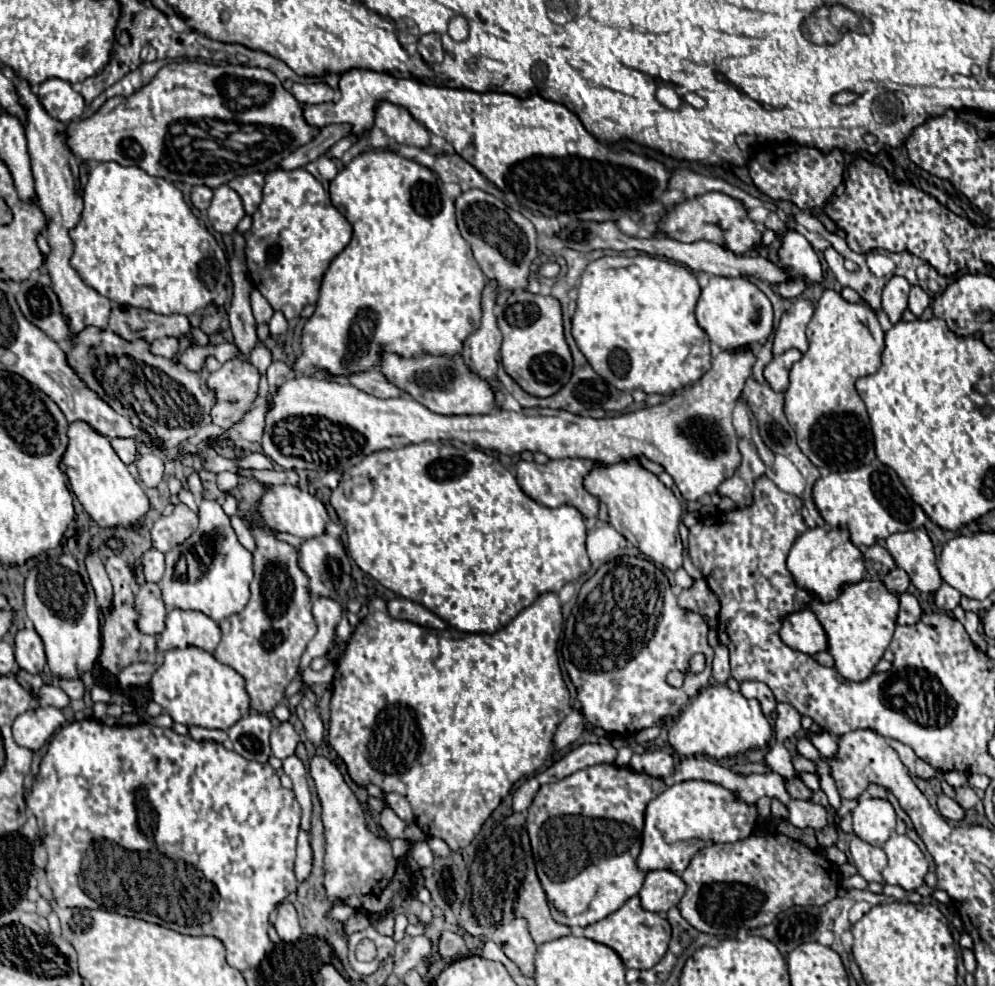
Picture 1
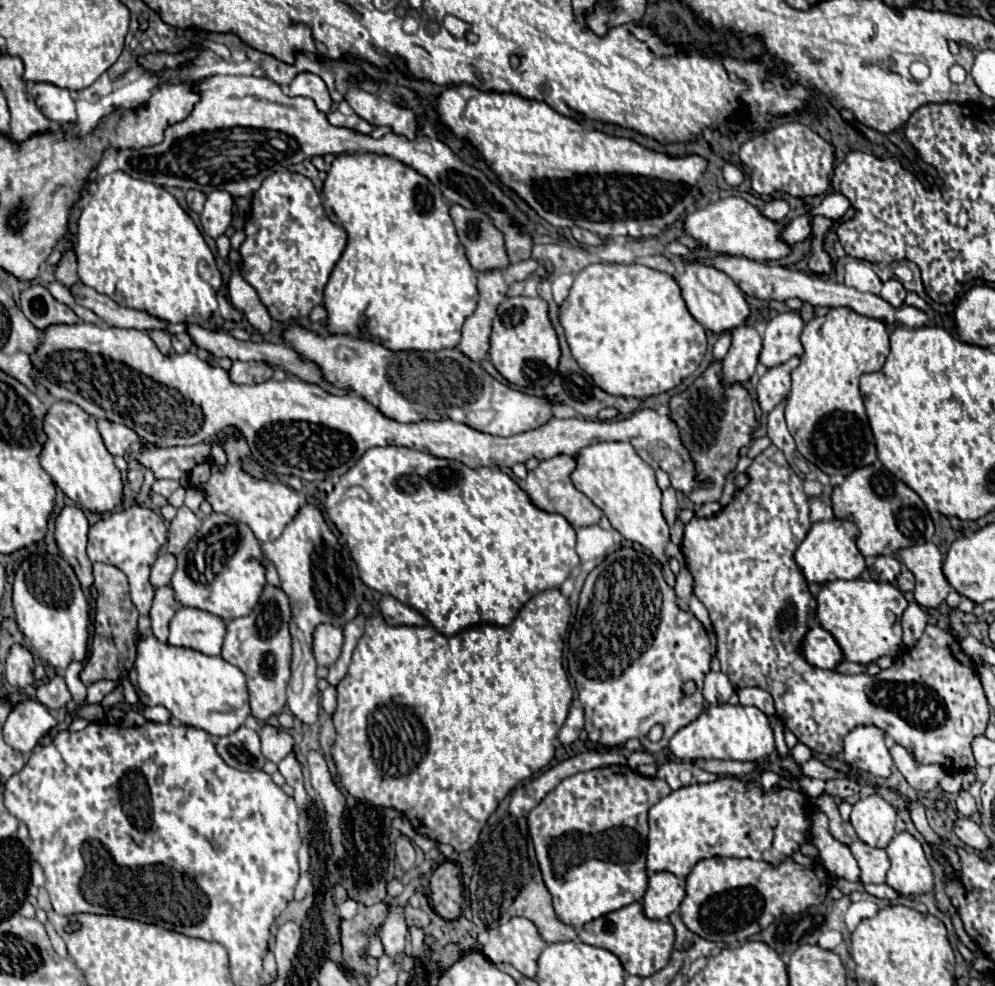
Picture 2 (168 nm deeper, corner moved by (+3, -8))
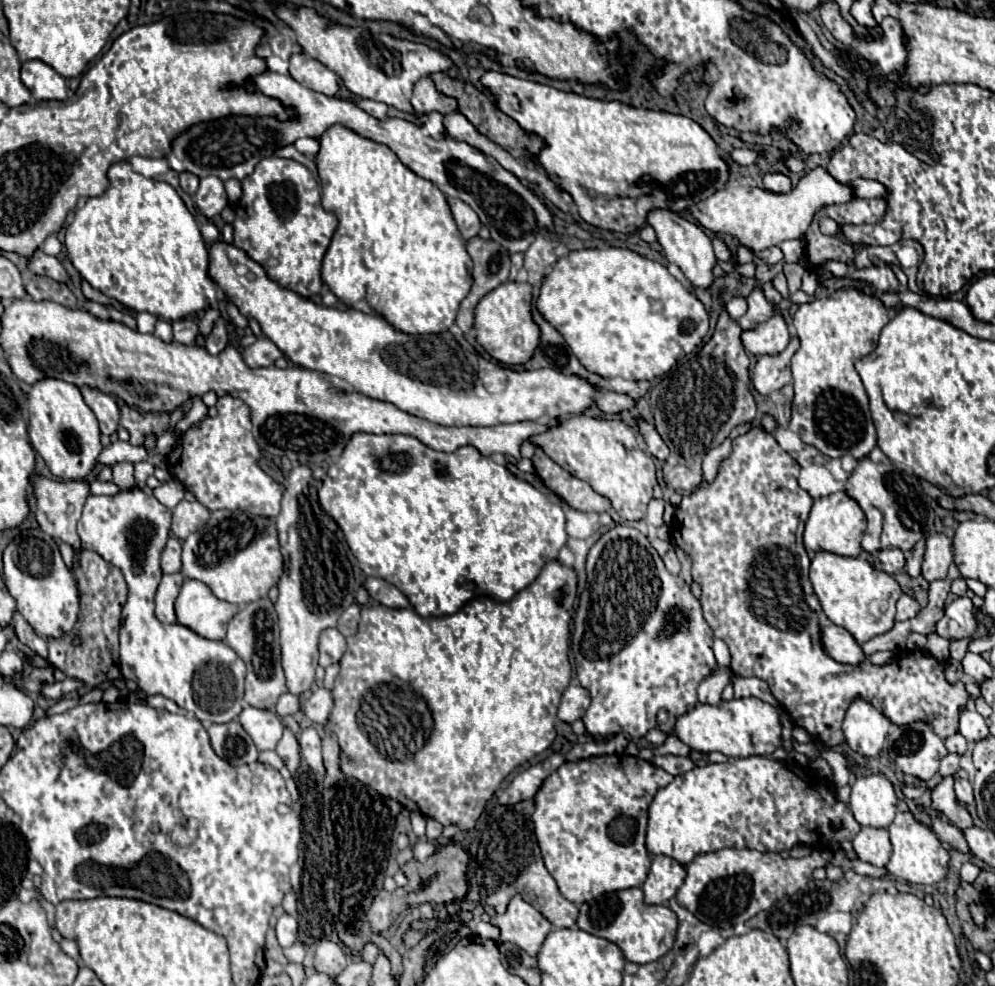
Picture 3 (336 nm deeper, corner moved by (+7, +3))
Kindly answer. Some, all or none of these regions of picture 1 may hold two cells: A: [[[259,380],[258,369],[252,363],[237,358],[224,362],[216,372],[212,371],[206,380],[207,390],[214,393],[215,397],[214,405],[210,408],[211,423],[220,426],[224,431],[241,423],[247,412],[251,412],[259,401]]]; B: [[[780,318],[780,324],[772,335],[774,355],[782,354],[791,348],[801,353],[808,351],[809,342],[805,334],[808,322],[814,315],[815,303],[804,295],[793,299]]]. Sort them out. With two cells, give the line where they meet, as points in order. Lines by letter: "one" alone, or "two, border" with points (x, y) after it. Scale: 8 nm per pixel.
A: one
B: one

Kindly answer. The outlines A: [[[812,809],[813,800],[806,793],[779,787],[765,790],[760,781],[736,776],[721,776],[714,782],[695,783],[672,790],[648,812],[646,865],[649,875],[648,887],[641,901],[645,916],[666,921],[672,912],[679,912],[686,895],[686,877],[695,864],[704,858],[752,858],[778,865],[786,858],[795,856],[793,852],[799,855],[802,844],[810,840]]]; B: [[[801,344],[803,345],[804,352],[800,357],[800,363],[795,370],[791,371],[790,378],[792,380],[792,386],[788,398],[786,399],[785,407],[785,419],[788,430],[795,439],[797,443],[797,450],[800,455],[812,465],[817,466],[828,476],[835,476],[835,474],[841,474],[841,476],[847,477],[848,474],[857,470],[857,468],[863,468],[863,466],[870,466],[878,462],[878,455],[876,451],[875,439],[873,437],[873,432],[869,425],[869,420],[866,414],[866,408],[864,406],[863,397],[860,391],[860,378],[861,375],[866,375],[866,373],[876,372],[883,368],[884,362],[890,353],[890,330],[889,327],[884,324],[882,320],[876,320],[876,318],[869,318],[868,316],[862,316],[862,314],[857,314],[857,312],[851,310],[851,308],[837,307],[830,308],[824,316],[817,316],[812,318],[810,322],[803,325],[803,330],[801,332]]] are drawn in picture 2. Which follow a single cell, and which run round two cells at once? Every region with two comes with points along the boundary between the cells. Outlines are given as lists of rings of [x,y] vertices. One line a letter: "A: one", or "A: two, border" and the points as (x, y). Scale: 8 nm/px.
A: two, border (649, 874), (654, 871), (670, 871), (685, 879)
B: one

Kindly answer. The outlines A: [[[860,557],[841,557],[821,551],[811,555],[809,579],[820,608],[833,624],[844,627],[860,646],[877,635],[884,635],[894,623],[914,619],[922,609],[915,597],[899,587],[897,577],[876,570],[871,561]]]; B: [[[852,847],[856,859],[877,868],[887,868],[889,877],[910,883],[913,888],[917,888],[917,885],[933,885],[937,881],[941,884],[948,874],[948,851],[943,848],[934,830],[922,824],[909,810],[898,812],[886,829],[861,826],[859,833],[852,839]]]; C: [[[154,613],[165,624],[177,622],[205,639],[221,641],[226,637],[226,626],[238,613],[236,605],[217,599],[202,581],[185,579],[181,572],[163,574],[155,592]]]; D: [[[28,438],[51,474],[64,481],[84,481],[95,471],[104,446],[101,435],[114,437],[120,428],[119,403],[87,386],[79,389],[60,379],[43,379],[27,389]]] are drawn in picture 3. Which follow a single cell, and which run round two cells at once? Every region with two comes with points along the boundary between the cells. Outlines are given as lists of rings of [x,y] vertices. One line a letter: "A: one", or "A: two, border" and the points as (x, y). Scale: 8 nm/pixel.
A: two, border (905, 591), (896, 600), (894, 614), (896, 621)
B: two, border (887, 828), (891, 854), (886, 862), (886, 867)
C: two, border (185, 579), (179, 587), (173, 604), (176, 621)
D: two, border (80, 389), (82, 398), (96, 418), (99, 430), (102, 433)

